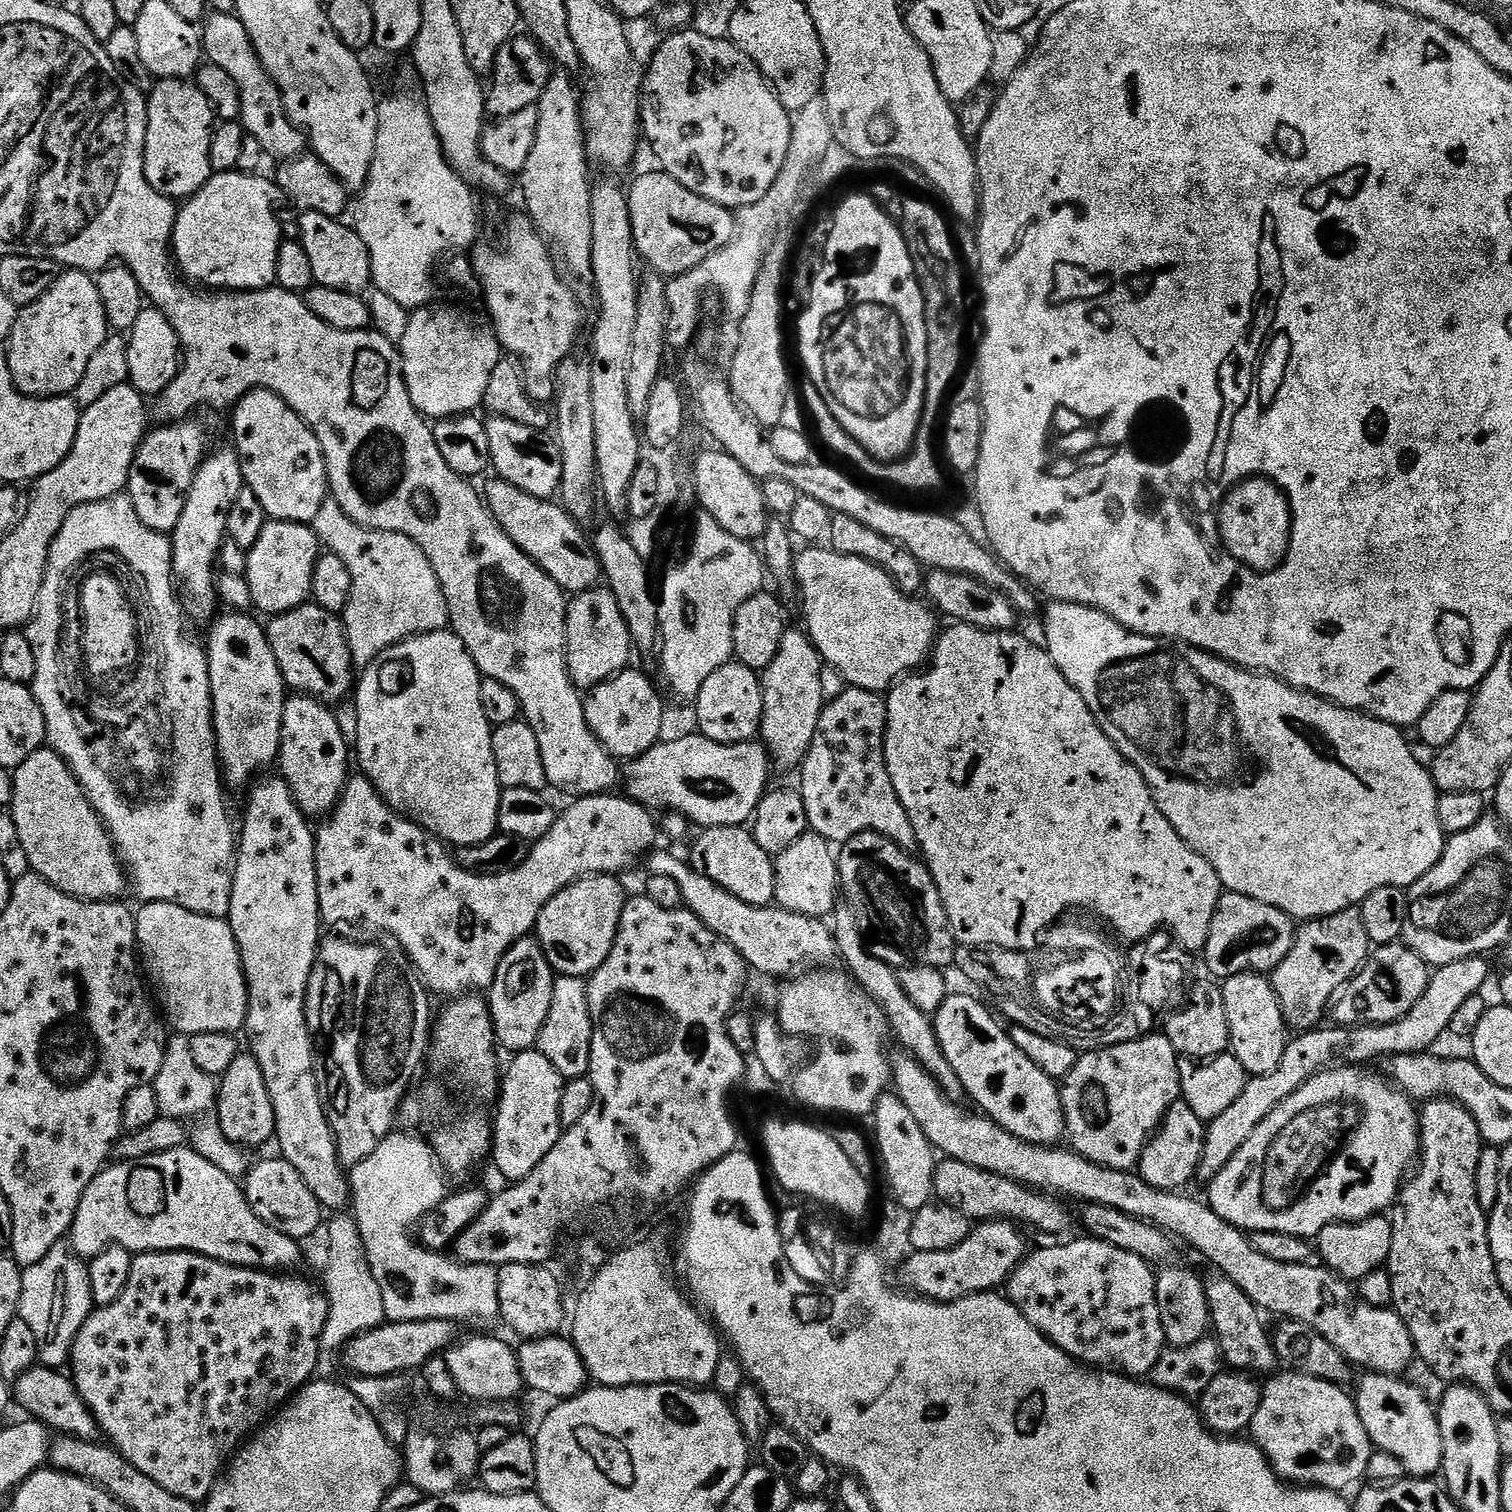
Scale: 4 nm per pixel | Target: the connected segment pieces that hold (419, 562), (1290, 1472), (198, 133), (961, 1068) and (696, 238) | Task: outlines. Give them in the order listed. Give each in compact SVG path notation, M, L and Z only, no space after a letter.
M331 498L322 502L322 510L318 510L318 518L312 520L311 526L321 545L327 551L338 554L342 562L346 562L346 570L350 570L350 602L344 607L342 619L353 665L367 666L387 648L410 636L422 632L439 632L449 627L448 603L438 582L438 574L434 574L434 566L430 566L426 554L422 554L413 540L397 532L379 532L358 526L344 513L342 506L338 506L338 502Z
M1280 1370L1269 1380L1272 1381L1268 1385L1265 1383L1260 1393L1258 1414L1254 1414L1250 1436L1264 1452L1264 1457L1272 1464L1280 1479L1296 1486L1328 1488L1339 1493L1343 1493L1344 1488L1351 1484L1359 1485L1359 1480L1363 1481L1368 1475L1368 1463L1374 1449L1366 1426L1362 1426L1355 1399L1349 1393L1347 1396L1341 1385L1301 1372Z
M187 79L160 80L147 93L148 125L144 147L146 182L173 202L195 196L214 174L212 168L212 124L217 123L206 94Z
M950 994L946 1002L934 1014L934 1027L938 1034L938 1042L942 1042L942 1050L954 1066L954 1074L962 1078L965 1093L977 1104L979 1111L988 1116L998 1126L1010 1130L1018 1138L1031 1144L1055 1145L1059 1136L1065 1135L1064 1107L1060 1101L1060 1088L1057 1081L1051 1080L1018 1046L1014 1046L1011 1035L1006 1031L999 1019L992 1017L992 1012L984 1004L979 1004L972 996L956 996Z
M663 170L644 172L632 185L627 185L628 209L630 210L630 226L636 250L641 261L649 264L651 271L661 278L675 278L686 274L694 266L706 262L714 250L722 250L726 242L736 232L736 218L731 208L710 202L679 184L670 174Z

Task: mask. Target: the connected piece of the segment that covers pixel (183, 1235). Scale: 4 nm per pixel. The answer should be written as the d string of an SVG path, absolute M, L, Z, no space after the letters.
M191 1146L166 1150L166 1154L154 1154L150 1158L121 1160L113 1163L111 1166L105 1167L104 1171L97 1174L94 1182L90 1182L90 1186L86 1186L86 1194L82 1194L82 1202L78 1206L78 1214L72 1223L70 1247L77 1256L91 1258L102 1254L102 1250L106 1250L112 1244L122 1246L126 1250L130 1250L133 1254L142 1252L197 1252L200 1256L221 1260L239 1268L259 1268L262 1272L274 1273L279 1273L281 1270L295 1269L292 1267L300 1260L301 1248L297 1240L290 1238L286 1234L282 1234L278 1230L274 1230L274 1226L263 1224L258 1218L258 1214L254 1214L254 1210L250 1210L250 1202L245 1198L244 1189L238 1183L237 1177L230 1174L222 1174L222 1170L218 1170L218 1166L214 1166L214 1162L206 1162L206 1158L202 1158L202 1154L198 1154L196 1149Z

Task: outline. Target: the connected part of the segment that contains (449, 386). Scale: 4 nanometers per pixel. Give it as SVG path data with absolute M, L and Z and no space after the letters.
M438 304L415 309L409 316L411 318L404 328L402 338L398 340L398 355L407 392L417 412L426 418L441 420L475 411L475 407L483 403L490 375L502 358L500 341L495 333L468 321L462 311Z

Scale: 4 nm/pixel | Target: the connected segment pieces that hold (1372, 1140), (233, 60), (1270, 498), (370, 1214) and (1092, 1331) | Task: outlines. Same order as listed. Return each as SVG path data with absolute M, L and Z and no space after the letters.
M1329 1066L1318 1075L1312 1076L1301 1088L1294 1090L1294 1094L1290 1094L1290 1098L1286 1098L1286 1102L1277 1106L1260 1123L1258 1130L1254 1130L1254 1134L1246 1138L1246 1146L1242 1146L1242 1150L1238 1150L1238 1154L1234 1154L1234 1158L1230 1158L1228 1165L1207 1185L1206 1202L1211 1208L1226 1222L1230 1222L1235 1228L1248 1234L1277 1232L1305 1238L1315 1238L1322 1229L1331 1224L1365 1220L1371 1216L1387 1213L1395 1205L1401 1187L1420 1155L1420 1117L1417 1105L1399 1088L1389 1083L1383 1075L1382 1077L1375 1076L1374 1073L1368 1071L1372 1070L1364 1066Z
M212 12L202 24L202 52L207 63L214 66L222 66L230 78L234 78L234 83L238 86L238 94L242 98L242 110L240 111L239 123L244 124L244 132L249 136L258 138L262 146L265 157L276 159L276 162L293 160L295 156L305 155L306 137L302 129L297 128L286 114L284 109L284 95L278 90L276 83L270 78L270 74L260 64L258 54L250 42L250 34L246 34L246 26L237 16L230 12Z
M1244 472L1240 480L1232 480L1216 496L1216 504L1212 504L1212 528L1216 528L1220 552L1228 556L1227 566L1240 568L1244 564L1255 576L1276 576L1292 560L1292 544L1296 544L1296 504L1292 504L1292 492L1276 476L1268 476L1268 472Z
M393 1131L381 1142L378 1150L370 1154L370 1158L358 1162L351 1169L357 1229L372 1228L372 1222L376 1222L376 1228L385 1230L413 1230L424 1215L449 1195L450 1180L435 1148L427 1139L419 1140L400 1131Z
M1069 1239L1067 1242L1053 1243L1056 1244L1053 1248L1029 1251L1012 1271L1006 1285L1006 1295L1041 1334L1054 1342L1054 1346L1080 1363L1106 1372L1119 1372L1129 1378L1147 1377L1166 1348L1153 1265L1138 1258L1138 1254L1130 1254L1130 1250L1110 1246L1110 1242L1105 1240L1083 1239Z

